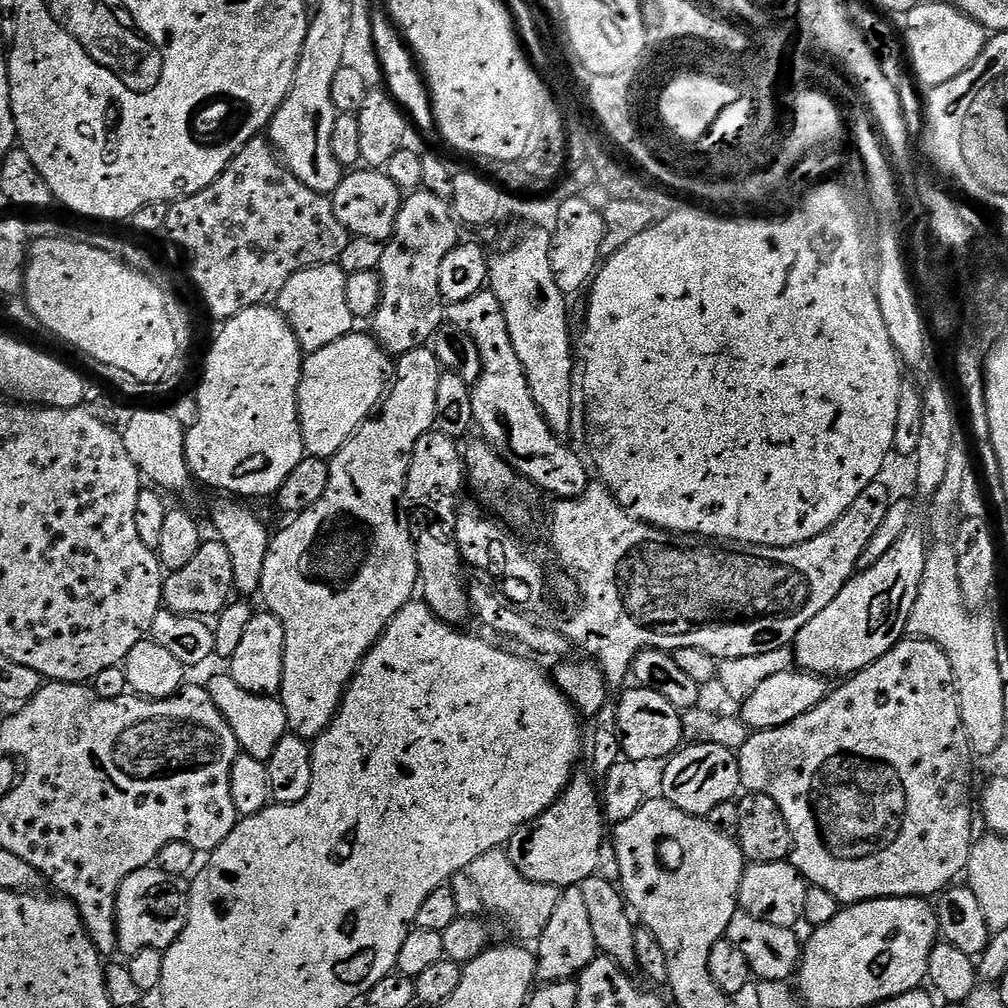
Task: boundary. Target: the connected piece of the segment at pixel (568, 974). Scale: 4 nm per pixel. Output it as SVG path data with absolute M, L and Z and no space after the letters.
M578 886L563 889L558 910L554 910L546 930L542 930L538 947L540 949L536 948L534 952L536 974L545 984L579 977L580 973L586 970L586 966L590 966L590 962L596 959L598 949L590 922L590 912L586 910L585 899L582 898L582 890Z

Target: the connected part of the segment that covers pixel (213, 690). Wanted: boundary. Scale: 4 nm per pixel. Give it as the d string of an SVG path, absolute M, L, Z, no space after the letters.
M231 674L210 677L206 681L206 687L214 706L218 706L230 730L234 730L234 738L240 743L241 753L267 762L270 754L274 754L277 749L278 742L289 735L288 719L282 702L276 696L259 696L250 690L242 690L242 686L234 682Z

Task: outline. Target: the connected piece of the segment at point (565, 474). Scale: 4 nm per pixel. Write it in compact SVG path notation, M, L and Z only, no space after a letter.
M485 290L474 294L474 298L466 298L466 302L448 304L446 320L451 327L470 334L474 346L478 346L478 354L482 354L482 374L478 382L471 385L474 424L485 436L481 437L541 493L549 492L552 498L562 500L582 495L590 482L590 472L588 476L579 454L552 433L542 410L538 410L538 402L534 402L534 394L530 394L530 382L526 382L526 370L522 370L522 362L518 362L518 354L514 354L514 342L510 342L502 302L498 302L493 292Z

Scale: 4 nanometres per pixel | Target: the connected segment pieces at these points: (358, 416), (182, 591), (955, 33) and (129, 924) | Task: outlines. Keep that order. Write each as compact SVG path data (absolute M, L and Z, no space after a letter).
M353 330L349 336L338 338L338 342L330 342L330 346L322 346L322 350L307 353L298 386L298 414L305 453L319 460L328 460L338 450L342 450L342 446L346 446L348 439L363 426L364 421L379 409L393 372L394 360L390 353L379 344L375 336L363 336L360 330Z
M219 539L201 543L198 554L182 570L170 572L164 578L163 607L179 616L215 618L228 607L234 596L234 562L230 562L230 550Z
M948 2L917 3L916 7L906 13L903 20L904 40L908 43L906 56L908 60L912 59L911 71L921 85L924 83L925 89L942 86L942 82L950 82L955 76L965 72L976 61L978 54L982 54L990 39L989 33L978 21L970 19Z
M158 866L134 870L116 895L119 951L131 958L151 948L170 947L188 924L189 895L189 885L181 877L166 874Z

